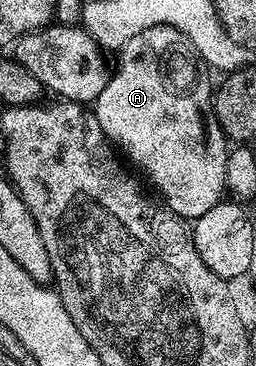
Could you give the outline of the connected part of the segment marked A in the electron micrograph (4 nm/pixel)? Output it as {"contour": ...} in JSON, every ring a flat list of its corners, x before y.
{"contour":[[172,26,145,28,129,36,129,40,119,47,117,57,119,59,113,62,113,73,108,77,105,88,101,88,101,96,97,96,93,103,97,124,101,124,108,142,131,157,132,167,140,166,151,177,152,184,163,193,162,201,168,210,184,220,205,216,209,208,224,201,227,190,225,164,229,149,229,139,215,118,213,82,211,84,207,75,207,63,195,51,191,41]]}

